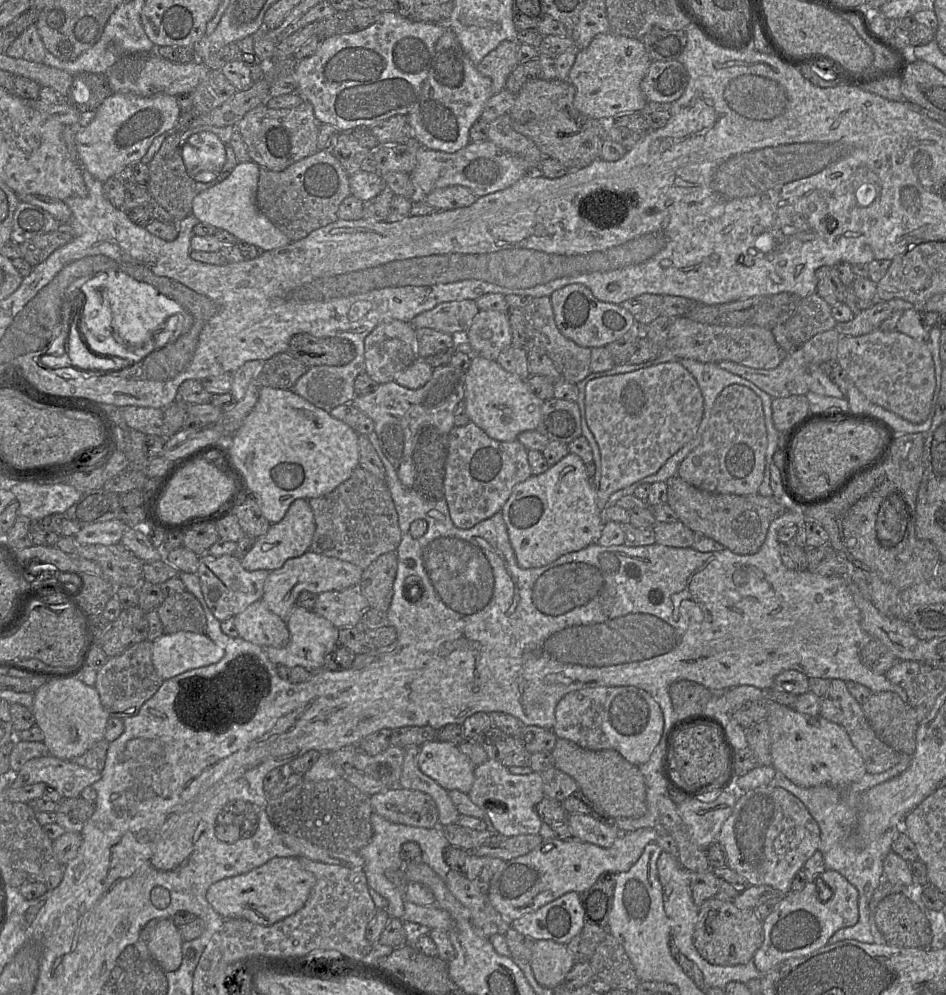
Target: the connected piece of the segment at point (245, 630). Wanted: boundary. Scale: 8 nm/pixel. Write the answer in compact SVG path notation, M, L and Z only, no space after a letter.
M258 600L234 616L238 636L263 648L283 648L290 641L286 621Z

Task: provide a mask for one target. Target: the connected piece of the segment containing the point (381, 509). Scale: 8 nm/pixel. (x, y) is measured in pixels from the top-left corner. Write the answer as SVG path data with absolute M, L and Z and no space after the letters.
M360 466L356 467L351 476L336 489L308 501L313 510L316 525L309 549L314 553L350 562L364 570L379 556L396 551L401 542L398 515L386 482Z

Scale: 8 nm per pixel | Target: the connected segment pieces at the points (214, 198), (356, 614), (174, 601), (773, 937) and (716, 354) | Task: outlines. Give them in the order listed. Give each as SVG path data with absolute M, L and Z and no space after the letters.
M254 162L238 163L222 182L199 193L193 201L192 213L204 223L224 229L239 240L260 247L264 251L286 246L291 240L276 228L257 207L256 196L260 166Z
M350 587L318 594L313 611L339 629L360 626L361 616L368 608L369 604L358 587Z
M187 590L165 596L156 610L165 634L179 631L206 634L205 612L199 600Z
M826 869L820 878L833 892L829 900L821 901L814 880L807 883L801 891L783 894L773 912L763 921L763 943L753 957L761 975L786 960L803 957L824 947L836 931L858 922L857 888L835 870Z
M687 316L672 319L666 349L680 358L699 362L731 361L755 369L774 369L784 358L771 330L757 326L721 326L696 322Z

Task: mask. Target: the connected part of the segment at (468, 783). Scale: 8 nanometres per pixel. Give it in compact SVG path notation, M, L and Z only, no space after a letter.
M433 740L420 746L420 770L447 791L469 793L474 782L476 766L457 745Z

